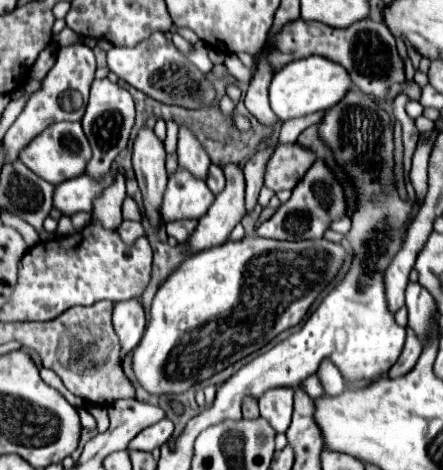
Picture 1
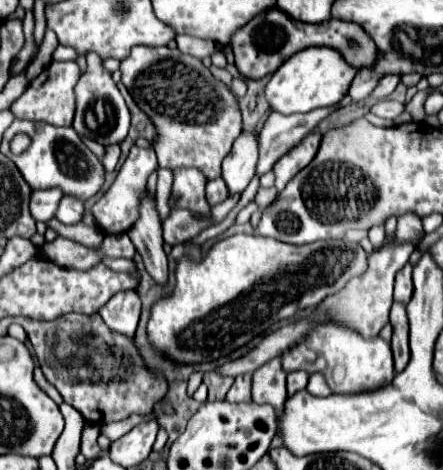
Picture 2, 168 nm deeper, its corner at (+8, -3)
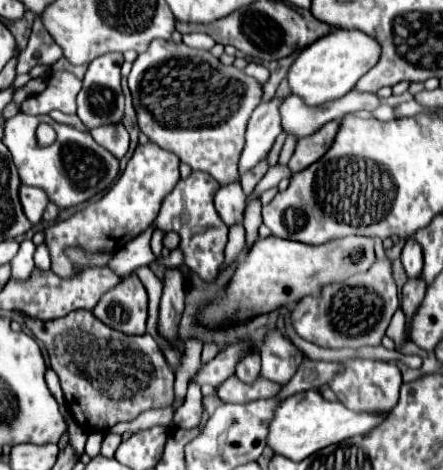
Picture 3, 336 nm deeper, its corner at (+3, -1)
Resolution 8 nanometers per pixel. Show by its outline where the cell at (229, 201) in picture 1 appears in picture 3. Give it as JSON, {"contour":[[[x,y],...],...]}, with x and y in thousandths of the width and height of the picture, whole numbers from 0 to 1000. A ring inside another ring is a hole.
{"contour":[[[612,211],[571,236],[553,283],[553,313],[540,334],[540,372],[553,372],[585,343],[594,343],[612,321],[625,287],[634,283],[634,249],[625,240],[625,223],[634,223],[634,215]]]}

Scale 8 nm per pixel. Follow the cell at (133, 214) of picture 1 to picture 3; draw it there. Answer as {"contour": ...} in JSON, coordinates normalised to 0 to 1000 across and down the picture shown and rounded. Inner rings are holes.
{"contour":[[[332,304],[314,309],[291,338],[278,372],[260,394],[214,432],[201,432],[187,449],[169,453],[147,470],[129,470],[102,487],[102,517],[115,534],[115,572],[129,585],[160,589],[174,581],[169,564],[147,547],[147,530],[160,521],[183,521],[196,534],[269,534],[296,509],[318,500],[354,462],[372,411],[391,402],[404,385],[404,343],[391,326],[363,317],[359,309]]]}

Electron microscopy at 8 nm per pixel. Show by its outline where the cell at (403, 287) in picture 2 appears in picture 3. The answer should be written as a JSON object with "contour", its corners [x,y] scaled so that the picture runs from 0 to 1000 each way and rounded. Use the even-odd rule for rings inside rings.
{"contour":[[[919,513],[910,538],[905,538],[905,560],[914,568],[914,581],[923,594],[941,594],[950,585],[955,572],[955,555],[950,555],[950,526],[937,513]]]}

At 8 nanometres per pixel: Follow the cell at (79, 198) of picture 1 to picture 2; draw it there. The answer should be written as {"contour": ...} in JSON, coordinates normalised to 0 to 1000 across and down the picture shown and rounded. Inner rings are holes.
{"contour":[[[99,402],[99,406],[72,406],[68,423],[68,449],[77,470],[113,470],[126,453],[131,428],[140,423],[135,402]]]}

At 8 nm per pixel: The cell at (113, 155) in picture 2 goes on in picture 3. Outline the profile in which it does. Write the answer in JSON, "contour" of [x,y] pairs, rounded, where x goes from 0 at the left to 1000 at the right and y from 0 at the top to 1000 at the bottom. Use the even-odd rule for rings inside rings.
{"contour":[[[255,266],[255,274],[210,274],[205,291],[264,338],[273,338],[291,317],[291,283],[278,266]]]}

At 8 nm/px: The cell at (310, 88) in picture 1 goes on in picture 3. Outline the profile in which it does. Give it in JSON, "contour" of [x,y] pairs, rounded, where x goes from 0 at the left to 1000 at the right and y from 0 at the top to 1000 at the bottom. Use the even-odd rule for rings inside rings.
{"contour":[[[761,62],[761,70],[747,70],[743,79],[711,87],[707,96],[675,113],[675,121],[661,130],[648,155],[652,189],[661,202],[679,206],[698,228],[770,211],[801,185],[810,164],[819,164],[851,134],[856,109],[860,104],[851,87],[842,87],[824,70]]]}

